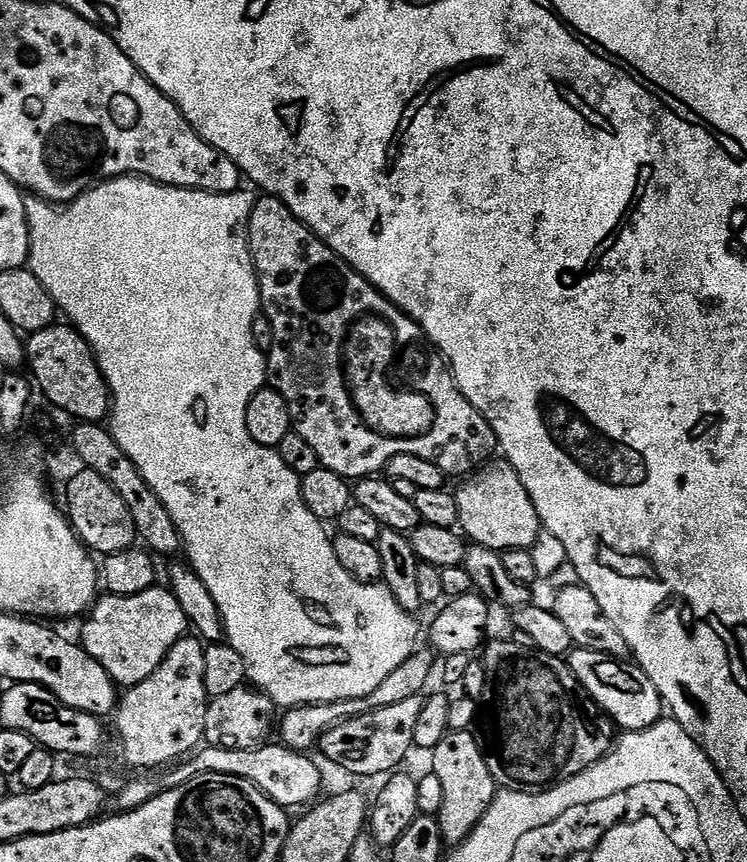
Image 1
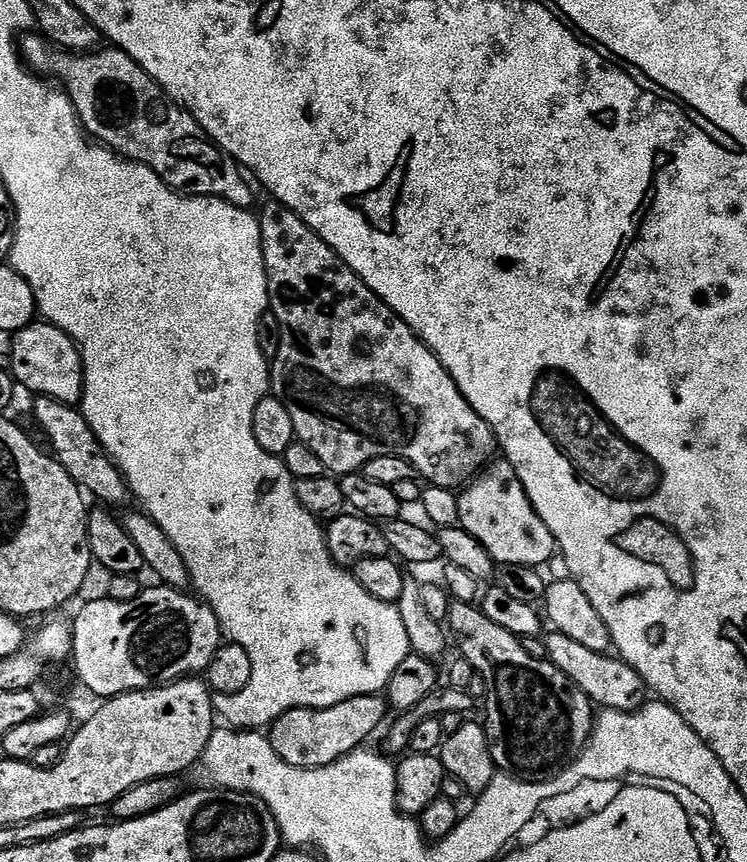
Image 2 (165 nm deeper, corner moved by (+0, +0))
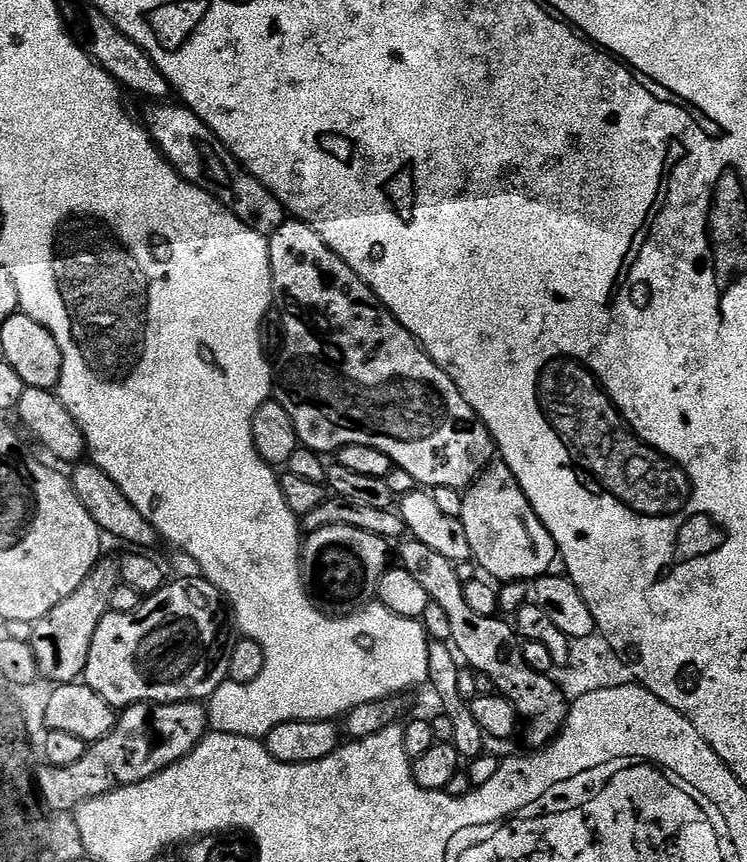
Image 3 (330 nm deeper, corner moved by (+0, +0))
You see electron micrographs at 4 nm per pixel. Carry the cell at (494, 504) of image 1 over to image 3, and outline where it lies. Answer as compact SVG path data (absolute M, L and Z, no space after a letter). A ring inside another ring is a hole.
M493 462L485 468L483 474L473 484L469 484L464 492L462 502L462 514L459 516L462 526L466 526L466 538L470 538L470 550L472 560L481 569L489 572L487 575L493 581L535 581L538 576L549 575L552 563L557 563L558 553L554 538L546 530L546 526L538 518L538 514L530 506L518 478L503 462Z

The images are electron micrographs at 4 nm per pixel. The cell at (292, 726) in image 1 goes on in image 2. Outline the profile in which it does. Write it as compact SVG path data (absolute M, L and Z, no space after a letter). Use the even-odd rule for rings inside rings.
M383 695L359 696L329 708L295 708L275 717L266 735L274 754L295 768L321 768L338 762L346 754L363 749L380 728L390 705Z

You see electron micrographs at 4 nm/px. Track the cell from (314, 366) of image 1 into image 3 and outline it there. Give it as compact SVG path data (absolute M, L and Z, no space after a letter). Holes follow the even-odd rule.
M295 218L285 219L284 224L267 237L267 241L274 308L275 311L280 311L280 320L284 323L284 336L282 335L282 347L278 357L280 365L277 363L274 368L274 399L282 406L282 410L286 410L286 414L290 414L290 422L294 422L294 430L301 445L321 454L335 454L346 446L374 446L374 450L382 450L382 454L386 454L386 458L390 458L395 467L406 470L406 474L412 475L417 485L425 489L431 490L438 486L467 489L468 485L473 484L485 468L493 463L498 449L488 427L478 418L466 398L462 398L456 383L428 357L420 343L389 314L383 302L364 285L362 278L354 274L354 270L350 270L350 266L346 266L346 262L342 262L342 258L338 258L338 254L334 254L334 250L330 250L330 246L326 246L326 242L322 242L322 238L314 234L314 230L310 230L310 226Z

